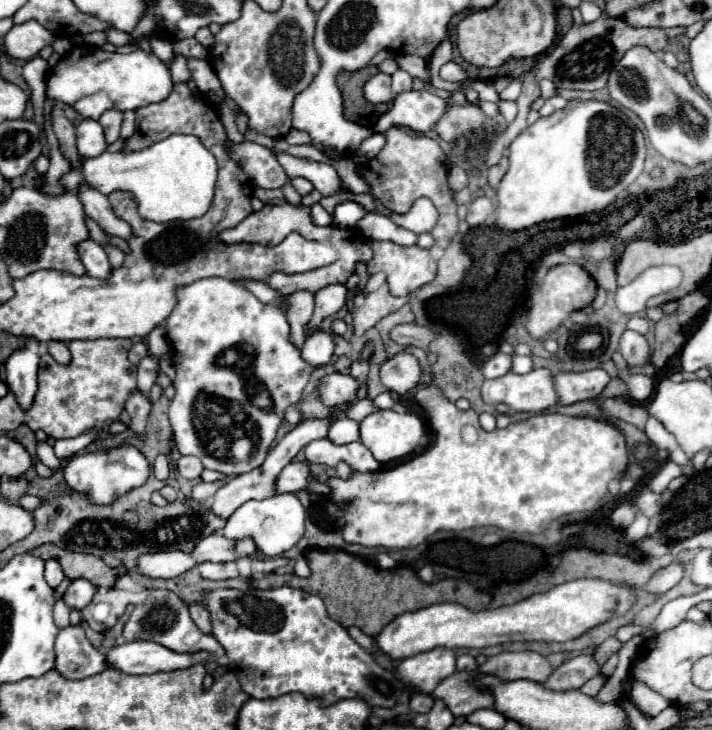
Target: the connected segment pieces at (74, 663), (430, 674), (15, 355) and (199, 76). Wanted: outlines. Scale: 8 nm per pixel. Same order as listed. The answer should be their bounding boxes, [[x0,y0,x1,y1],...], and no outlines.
[[55,623,107,679],[397,647,457,693],[5,339,39,409],[187,57,225,97]]

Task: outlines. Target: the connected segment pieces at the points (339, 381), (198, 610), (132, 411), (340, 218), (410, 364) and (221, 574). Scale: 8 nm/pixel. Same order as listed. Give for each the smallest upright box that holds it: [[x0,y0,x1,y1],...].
[[315,373,361,405],[189,603,211,633],[125,393,151,435],[333,201,365,229],[379,351,423,395],[197,561,237,579]]

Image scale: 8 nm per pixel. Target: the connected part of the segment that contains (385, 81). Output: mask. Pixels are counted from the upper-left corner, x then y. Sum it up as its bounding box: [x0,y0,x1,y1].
[365,73,395,103]

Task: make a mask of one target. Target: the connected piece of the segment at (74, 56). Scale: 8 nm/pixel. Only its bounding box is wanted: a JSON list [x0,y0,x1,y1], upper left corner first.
[47,47,173,119]

